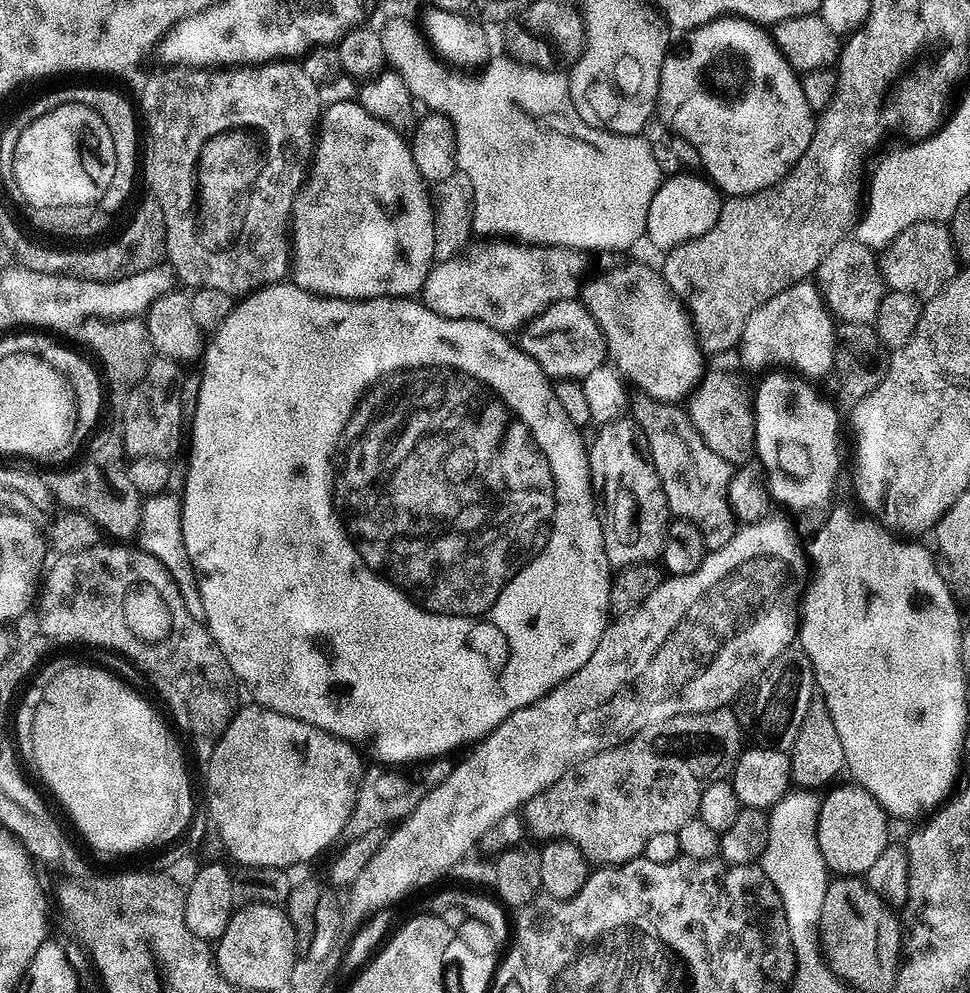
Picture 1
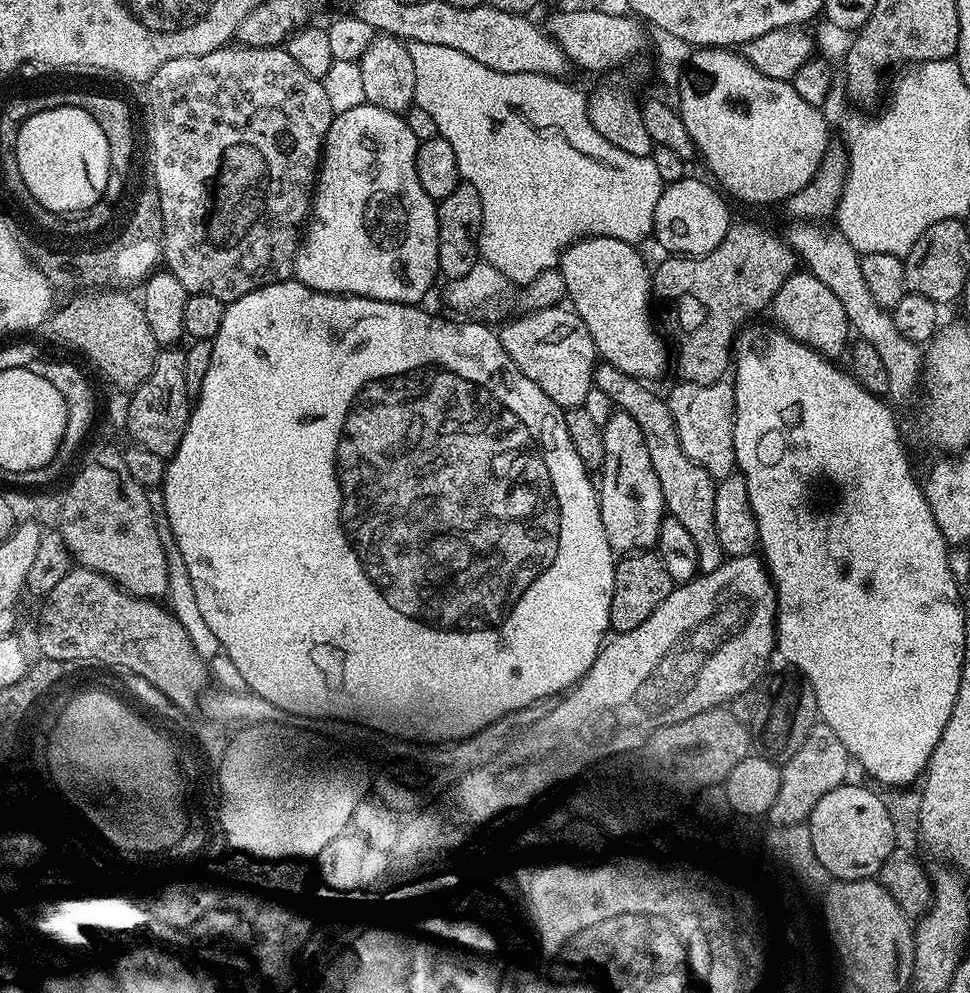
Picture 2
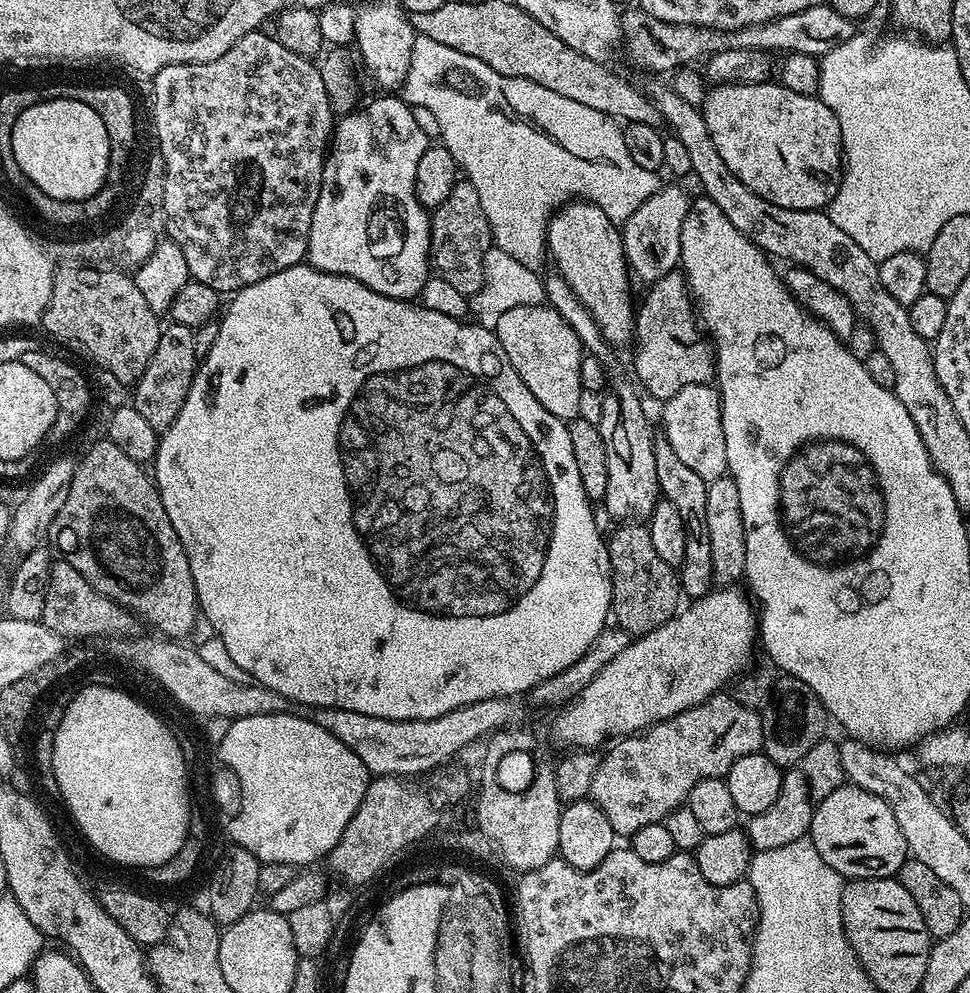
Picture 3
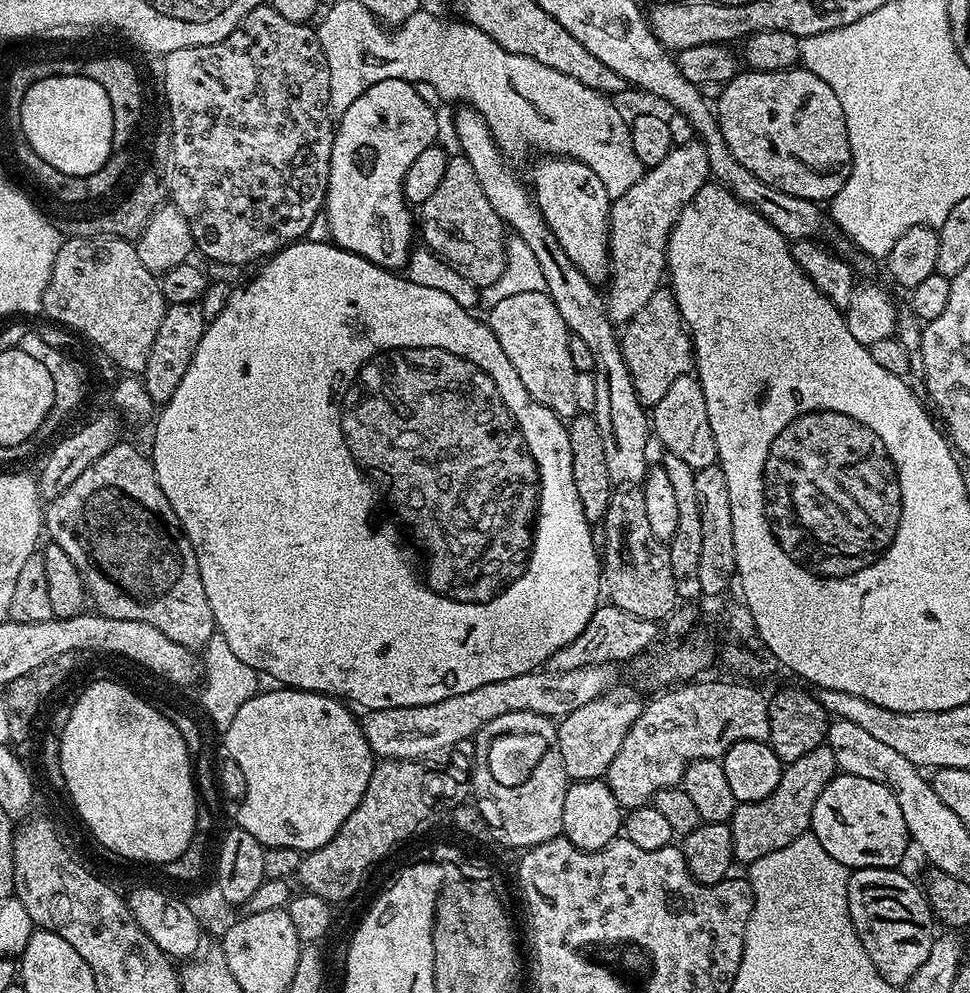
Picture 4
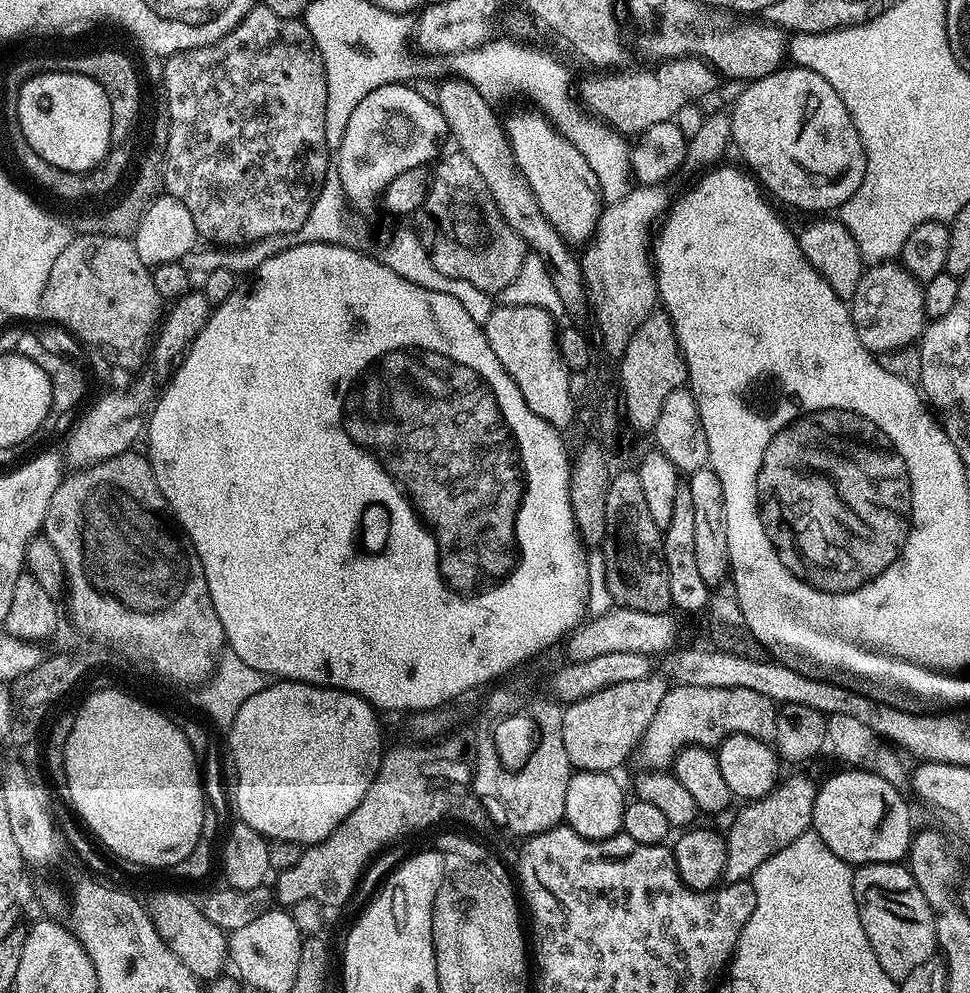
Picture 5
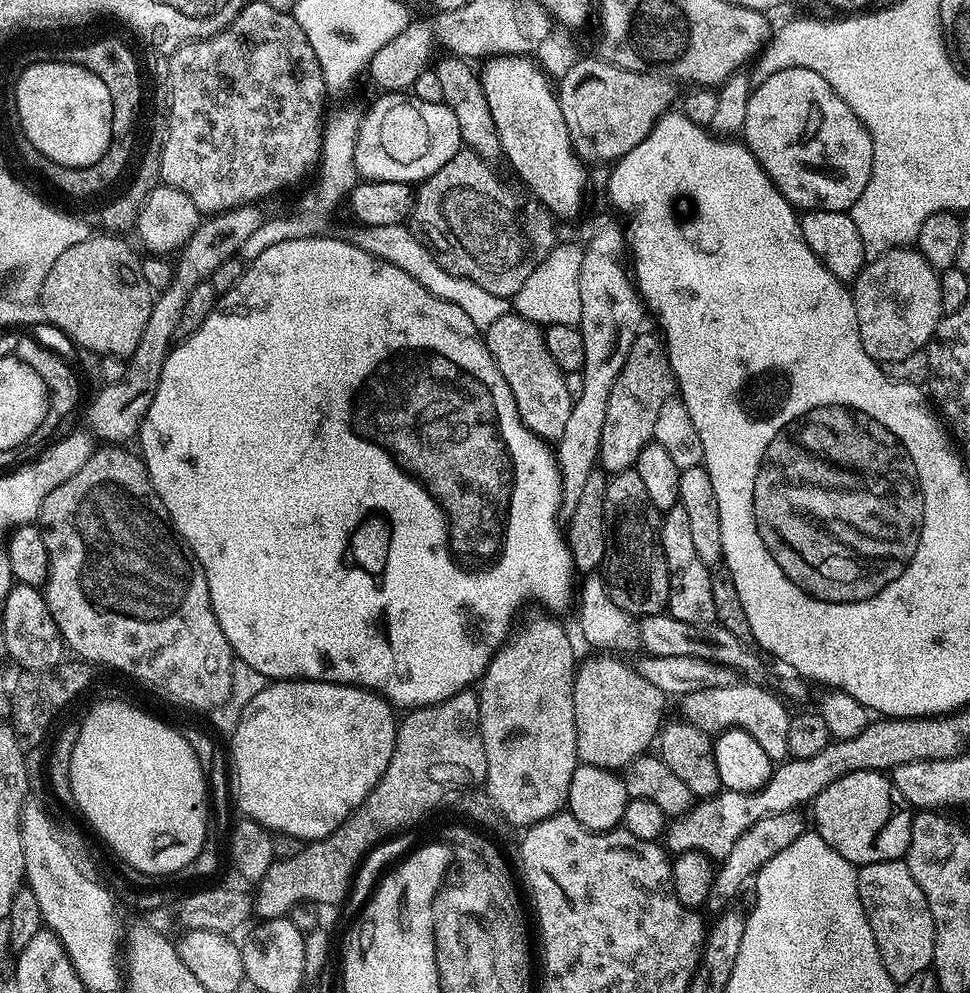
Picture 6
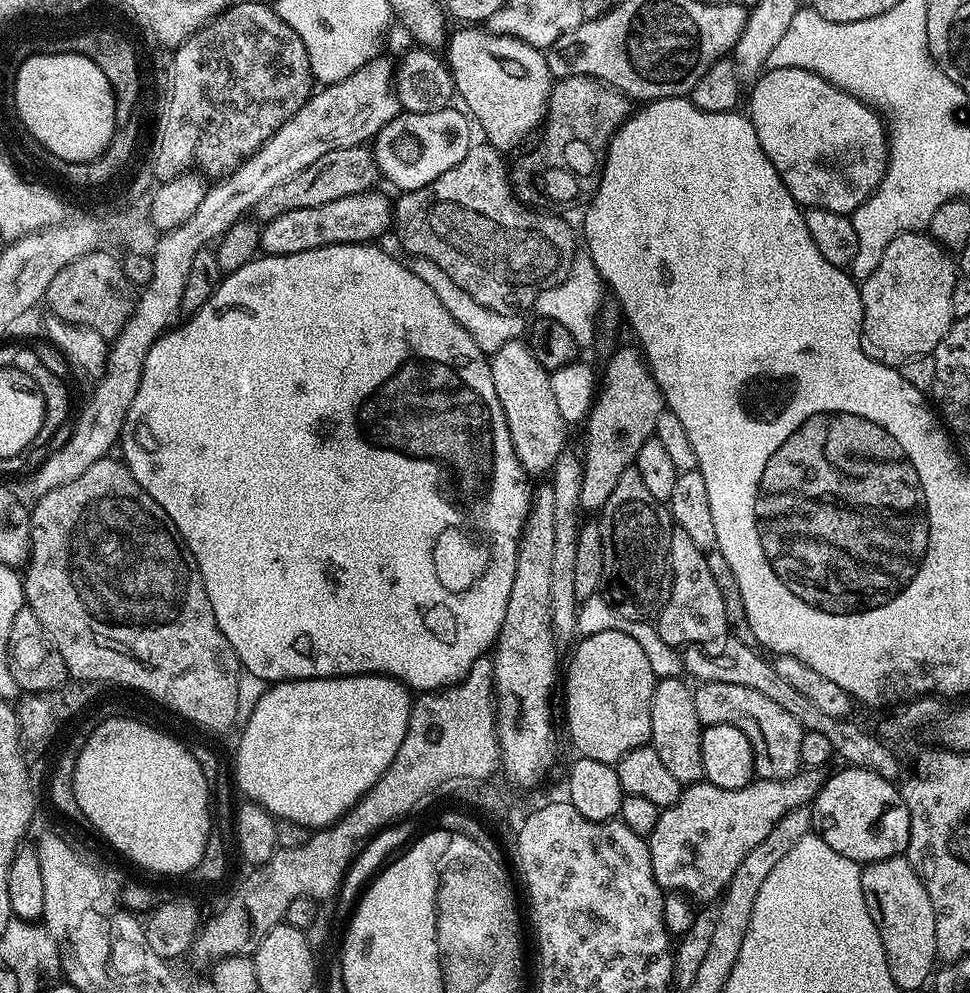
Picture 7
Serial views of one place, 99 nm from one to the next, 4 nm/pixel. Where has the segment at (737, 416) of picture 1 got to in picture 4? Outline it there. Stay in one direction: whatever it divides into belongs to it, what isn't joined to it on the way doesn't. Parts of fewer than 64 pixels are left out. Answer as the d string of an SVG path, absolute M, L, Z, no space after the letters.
M695 375L679 376L662 394L662 398L651 409L650 424L654 429L654 436L664 443L664 452L674 454L686 462L686 466L703 470L717 463L716 439L714 430L710 426L710 414L706 406L704 391L699 379Z

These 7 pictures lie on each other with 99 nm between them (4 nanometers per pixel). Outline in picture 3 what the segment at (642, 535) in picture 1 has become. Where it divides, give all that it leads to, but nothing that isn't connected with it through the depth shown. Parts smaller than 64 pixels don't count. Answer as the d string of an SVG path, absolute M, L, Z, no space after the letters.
M629 380L613 382L612 388L616 391L616 396L604 400L602 418L598 425L602 442L606 442L606 462L610 466L610 482L606 482L602 504L603 507L608 507L608 512L614 519L620 520L616 522L644 522L654 510L660 496L660 487L658 470L654 466L652 424L644 413L637 385Z

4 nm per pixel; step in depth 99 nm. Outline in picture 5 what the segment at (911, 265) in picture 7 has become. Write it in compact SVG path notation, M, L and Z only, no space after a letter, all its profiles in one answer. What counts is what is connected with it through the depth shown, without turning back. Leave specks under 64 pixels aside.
M903 263L873 264L865 267L862 282L858 282L858 290L852 295L850 311L854 330L858 330L858 338L868 352L879 354L913 347L926 327L924 284Z

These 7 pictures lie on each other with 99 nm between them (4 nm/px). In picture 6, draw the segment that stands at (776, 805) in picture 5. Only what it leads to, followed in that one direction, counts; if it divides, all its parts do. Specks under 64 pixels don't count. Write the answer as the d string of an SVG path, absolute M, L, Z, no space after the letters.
M793 810L783 814L767 816L752 826L742 838L738 838L738 842L734 844L734 850L730 850L730 854L726 854L715 869L706 905L707 911L712 911L712 914L723 912L735 901L732 899L739 894L740 887L747 880L749 883L760 871L760 868L766 866L766 862L770 862L770 858L774 858L774 854L786 850L786 846L790 846L790 842L794 842L804 833L806 824L804 824L800 815L799 811Z

